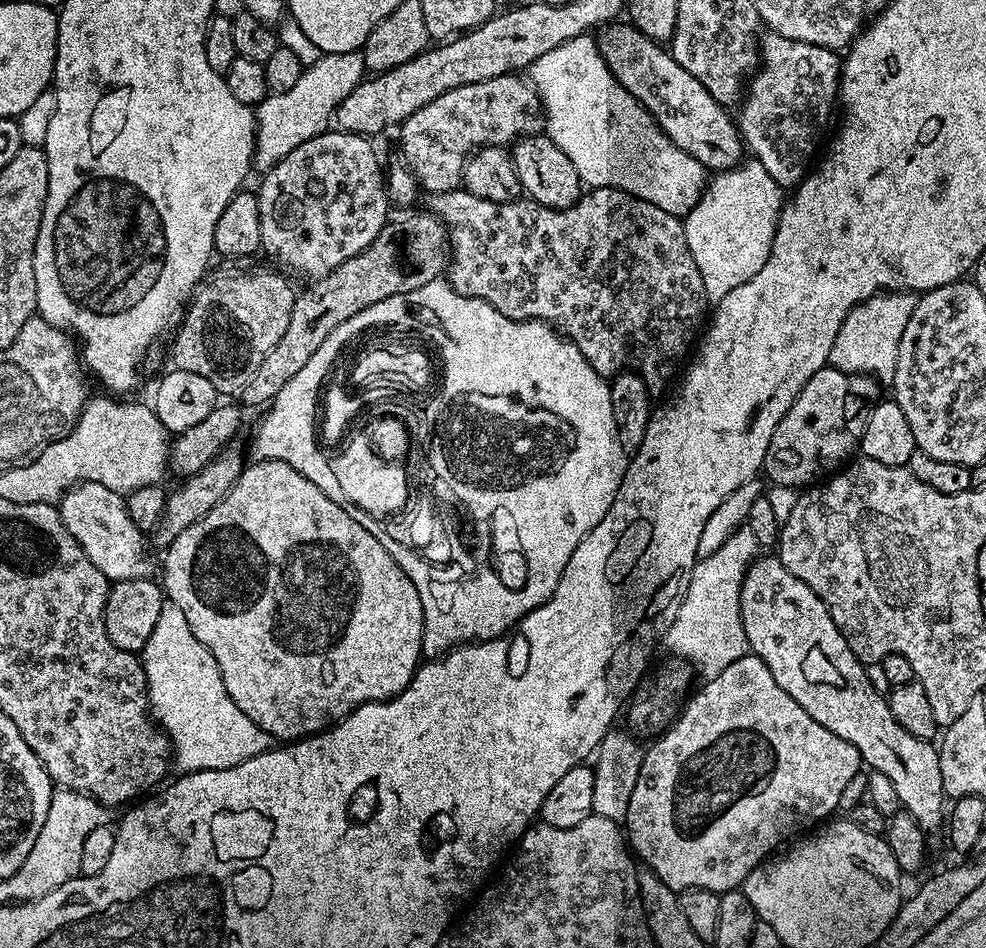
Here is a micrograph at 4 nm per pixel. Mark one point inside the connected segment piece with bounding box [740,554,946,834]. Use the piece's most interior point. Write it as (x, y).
(787, 626)

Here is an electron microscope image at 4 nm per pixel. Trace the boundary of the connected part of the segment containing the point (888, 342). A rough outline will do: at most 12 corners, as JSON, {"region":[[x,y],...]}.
{"region":[[913,293],[850,310],[831,367],[891,382]]}

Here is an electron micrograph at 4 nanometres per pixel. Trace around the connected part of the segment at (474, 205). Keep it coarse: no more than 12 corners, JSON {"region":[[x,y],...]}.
{"region":[[436,192],[446,280],[599,376],[677,379],[710,308],[684,221]]}

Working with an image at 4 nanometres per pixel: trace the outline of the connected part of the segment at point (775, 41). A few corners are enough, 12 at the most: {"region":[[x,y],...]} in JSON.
{"region":[[763,33],[738,127],[781,189],[837,107],[833,49]]}

